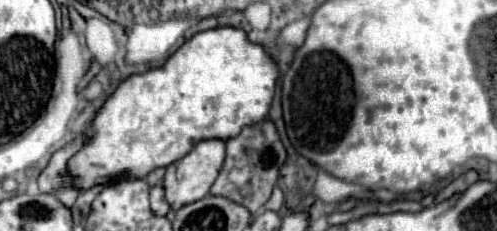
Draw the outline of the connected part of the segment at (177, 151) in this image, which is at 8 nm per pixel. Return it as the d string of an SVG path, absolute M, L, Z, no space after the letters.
M213 28L195 34L169 60L145 74L133 74L123 80L117 90L105 100L91 122L93 134L85 140L81 150L69 160L67 174L79 192L95 184L113 186L117 178L139 180L155 168L165 168L193 150L201 140L219 138L229 140L243 126L261 122L271 106L277 80L277 66L259 44L247 40L243 30Z

